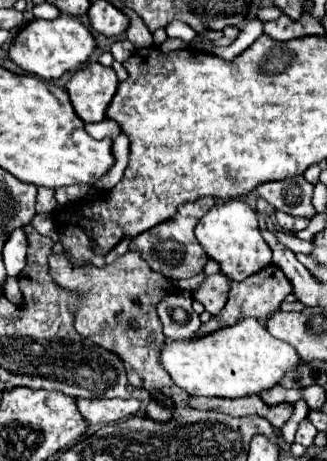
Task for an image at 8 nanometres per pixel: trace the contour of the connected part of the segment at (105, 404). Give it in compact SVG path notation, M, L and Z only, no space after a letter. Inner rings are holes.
M80 399L78 411L82 413L88 427L106 425L112 421L128 419L140 411L142 403L138 399Z

